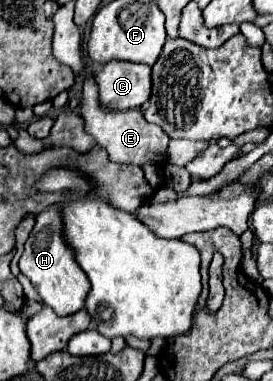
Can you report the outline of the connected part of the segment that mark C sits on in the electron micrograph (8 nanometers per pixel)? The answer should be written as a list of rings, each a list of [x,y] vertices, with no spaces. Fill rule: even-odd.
[[[110,61],[96,75],[100,103],[112,111],[138,109],[150,99],[150,67],[126,61]]]

